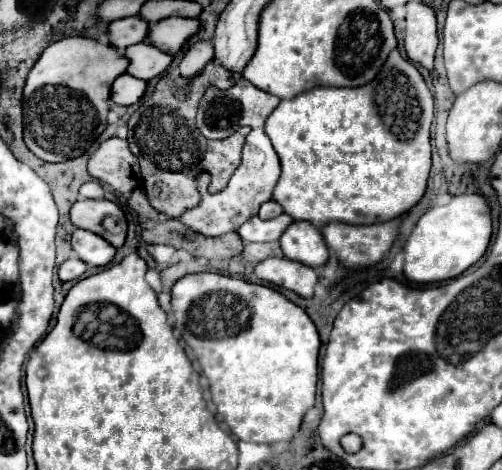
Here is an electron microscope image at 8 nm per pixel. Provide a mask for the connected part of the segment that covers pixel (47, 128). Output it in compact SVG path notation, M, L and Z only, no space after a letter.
M62 38L50 44L32 66L24 84L22 110L28 150L44 162L66 162L66 158L82 156L104 132L112 82L126 68L128 60L122 52L92 38Z

